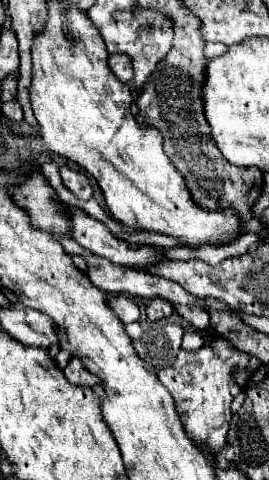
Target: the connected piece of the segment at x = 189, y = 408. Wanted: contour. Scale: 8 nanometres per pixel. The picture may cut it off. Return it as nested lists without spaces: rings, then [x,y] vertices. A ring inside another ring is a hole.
[[[216,339],[210,345],[200,347],[196,353],[180,351],[174,365],[158,373],[164,387],[172,393],[176,401],[176,411],[182,419],[186,435],[196,443],[202,453],[218,453],[226,445],[226,433],[232,419],[232,399],[240,393],[240,387],[234,383],[230,371],[232,367],[246,369],[248,355],[238,353],[228,341]]]

